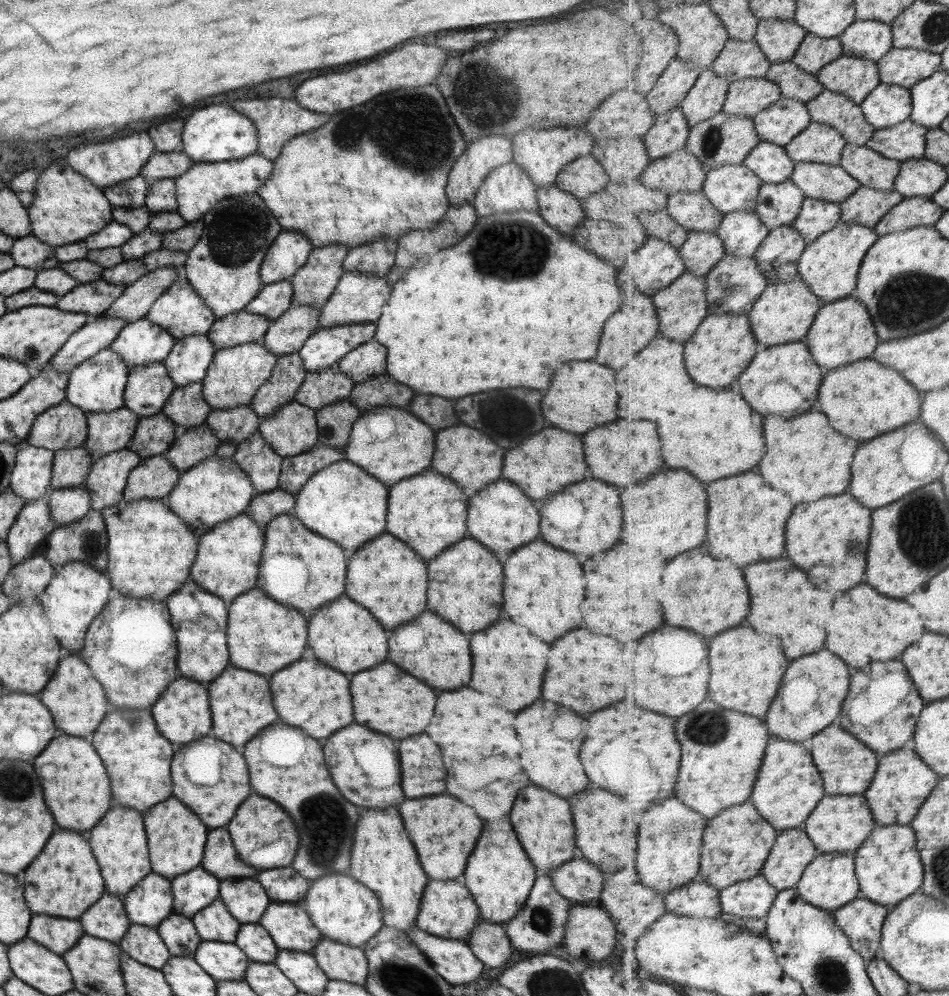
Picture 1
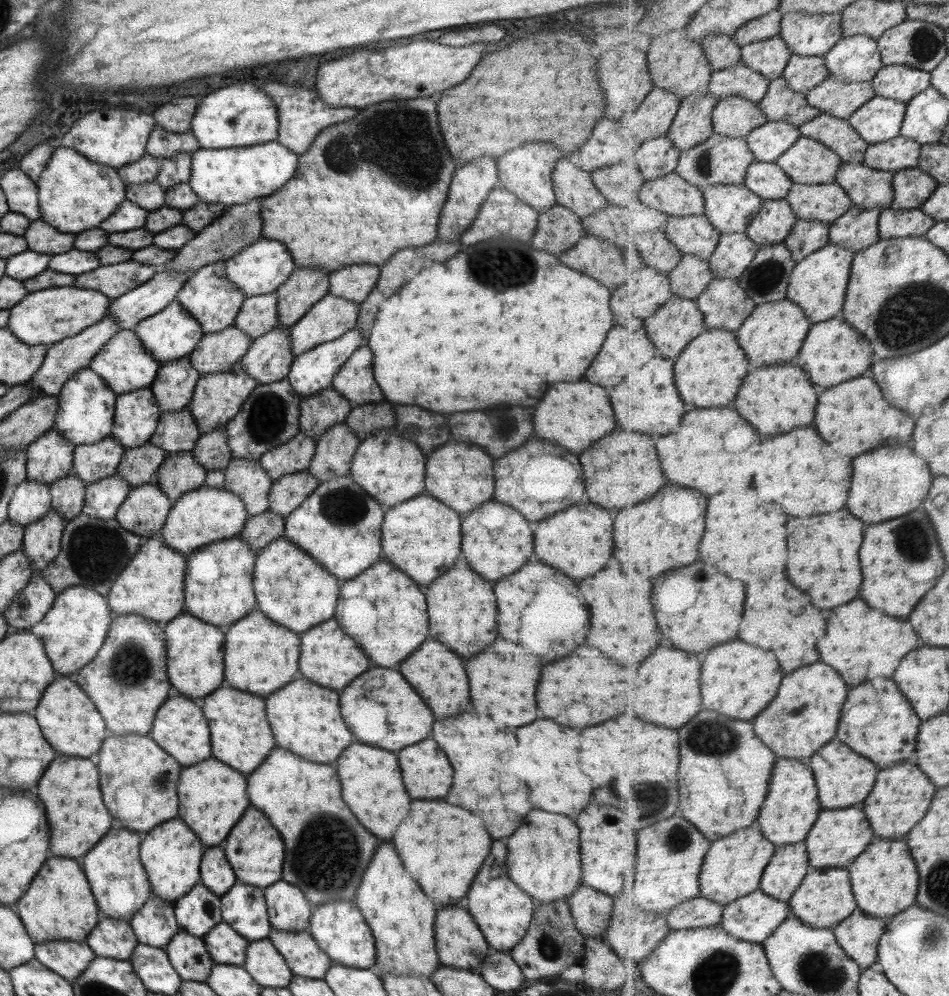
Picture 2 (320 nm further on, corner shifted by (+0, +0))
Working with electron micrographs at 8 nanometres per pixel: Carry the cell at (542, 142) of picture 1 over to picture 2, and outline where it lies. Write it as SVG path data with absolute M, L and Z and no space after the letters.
M523 144L519 148L513 148L513 150L505 152L503 156L498 156L495 160L497 186L514 194L517 200L524 202L535 212L543 213L556 204L550 175L553 166L555 166L555 161L559 158L561 158L559 152L549 144Z

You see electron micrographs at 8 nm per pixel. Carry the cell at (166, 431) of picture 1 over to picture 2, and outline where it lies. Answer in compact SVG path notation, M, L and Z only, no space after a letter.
M147 442L137 448L125 448L116 468L116 476L130 488L152 483L156 470L167 453Z

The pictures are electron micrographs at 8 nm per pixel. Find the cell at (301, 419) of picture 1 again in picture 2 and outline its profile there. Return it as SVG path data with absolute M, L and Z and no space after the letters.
M299 432L287 443L263 453L257 461L263 472L273 481L286 474L306 471L315 449L315 440Z

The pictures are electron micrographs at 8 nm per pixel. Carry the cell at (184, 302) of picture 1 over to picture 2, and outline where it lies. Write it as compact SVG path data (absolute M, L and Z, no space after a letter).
M175 299L157 314L140 320L131 330L139 339L142 347L155 359L155 362L158 362L159 366L188 356L202 337L200 326Z

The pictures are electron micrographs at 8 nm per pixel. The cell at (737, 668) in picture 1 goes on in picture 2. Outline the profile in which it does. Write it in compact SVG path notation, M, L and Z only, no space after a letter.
M739 640L717 646L703 662L703 706L731 718L751 720L777 696L781 678L783 670L773 652L753 648Z

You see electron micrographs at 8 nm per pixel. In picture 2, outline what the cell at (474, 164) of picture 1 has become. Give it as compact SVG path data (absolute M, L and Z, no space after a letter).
M479 156L473 158L467 164L457 167L448 188L446 201L443 203L438 223L436 224L437 240L436 243L451 242L458 238L460 234L476 218L477 211L482 202L487 198L489 191L498 184L496 161L489 156Z

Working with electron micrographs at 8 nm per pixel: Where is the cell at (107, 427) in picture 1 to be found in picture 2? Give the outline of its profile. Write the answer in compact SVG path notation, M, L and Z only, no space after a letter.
M106 437L95 444L79 444L72 452L71 474L90 485L115 475L124 448L113 438Z

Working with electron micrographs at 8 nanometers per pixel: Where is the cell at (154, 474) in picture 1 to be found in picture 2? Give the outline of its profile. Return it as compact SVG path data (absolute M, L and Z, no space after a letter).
M155 482L130 489L114 516L118 525L143 539L158 536L172 503Z

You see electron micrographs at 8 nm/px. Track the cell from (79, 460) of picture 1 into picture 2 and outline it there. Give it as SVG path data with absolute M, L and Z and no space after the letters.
M72 474L58 478L49 484L50 509L63 520L70 521L81 513L85 488L84 482Z

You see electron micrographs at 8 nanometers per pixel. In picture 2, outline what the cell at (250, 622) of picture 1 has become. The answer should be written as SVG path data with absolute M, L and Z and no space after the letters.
M250 611L247 616L223 630L225 640L225 684L249 692L253 696L269 696L277 688L293 680L297 672L300 638L284 626L269 620L261 611Z

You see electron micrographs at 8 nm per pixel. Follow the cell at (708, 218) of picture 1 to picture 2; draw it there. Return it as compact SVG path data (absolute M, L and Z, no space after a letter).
M705 213L699 216L671 216L664 231L683 255L694 254L703 260L710 260L723 235Z

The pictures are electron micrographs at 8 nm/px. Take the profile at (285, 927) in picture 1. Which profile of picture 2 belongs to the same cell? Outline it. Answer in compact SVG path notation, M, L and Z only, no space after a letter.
M270 929L266 938L284 958L292 975L323 980L332 965L330 958L317 946L308 930L281 932Z

